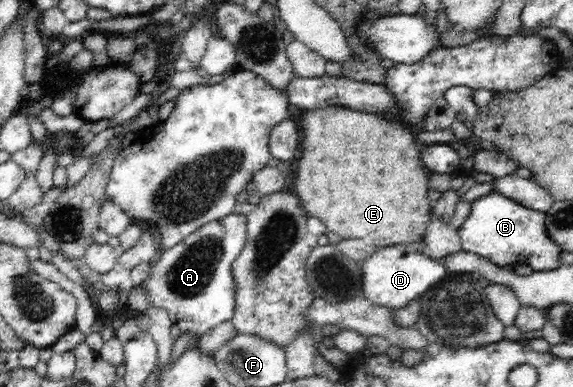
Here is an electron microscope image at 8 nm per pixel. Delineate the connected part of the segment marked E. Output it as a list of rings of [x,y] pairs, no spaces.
[[[325,106],[306,110],[301,115],[301,133],[303,133],[303,141],[301,141],[301,157],[297,165],[297,177],[293,185],[296,196],[300,199],[301,207],[306,211],[308,217],[317,217],[327,227],[328,231],[337,233],[343,239],[366,239],[371,244],[378,248],[389,246],[397,246],[408,244],[411,242],[421,241],[424,235],[427,234],[429,221],[431,221],[432,206],[427,198],[429,190],[429,177],[431,172],[425,167],[422,162],[420,153],[421,146],[416,141],[416,131],[408,129],[401,124],[401,121],[393,119],[393,117],[383,114],[374,114],[355,109],[345,109],[343,106]]]

